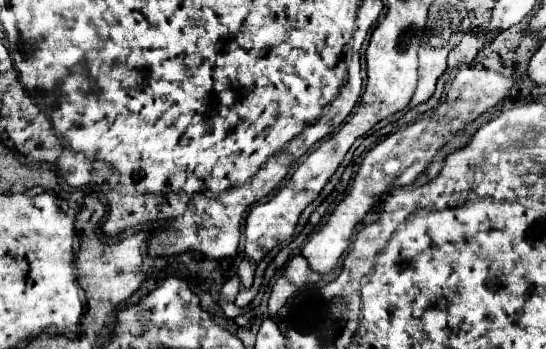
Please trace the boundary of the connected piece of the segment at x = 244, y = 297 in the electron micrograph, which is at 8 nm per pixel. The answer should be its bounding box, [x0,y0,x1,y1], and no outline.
[235,265,265,307]

